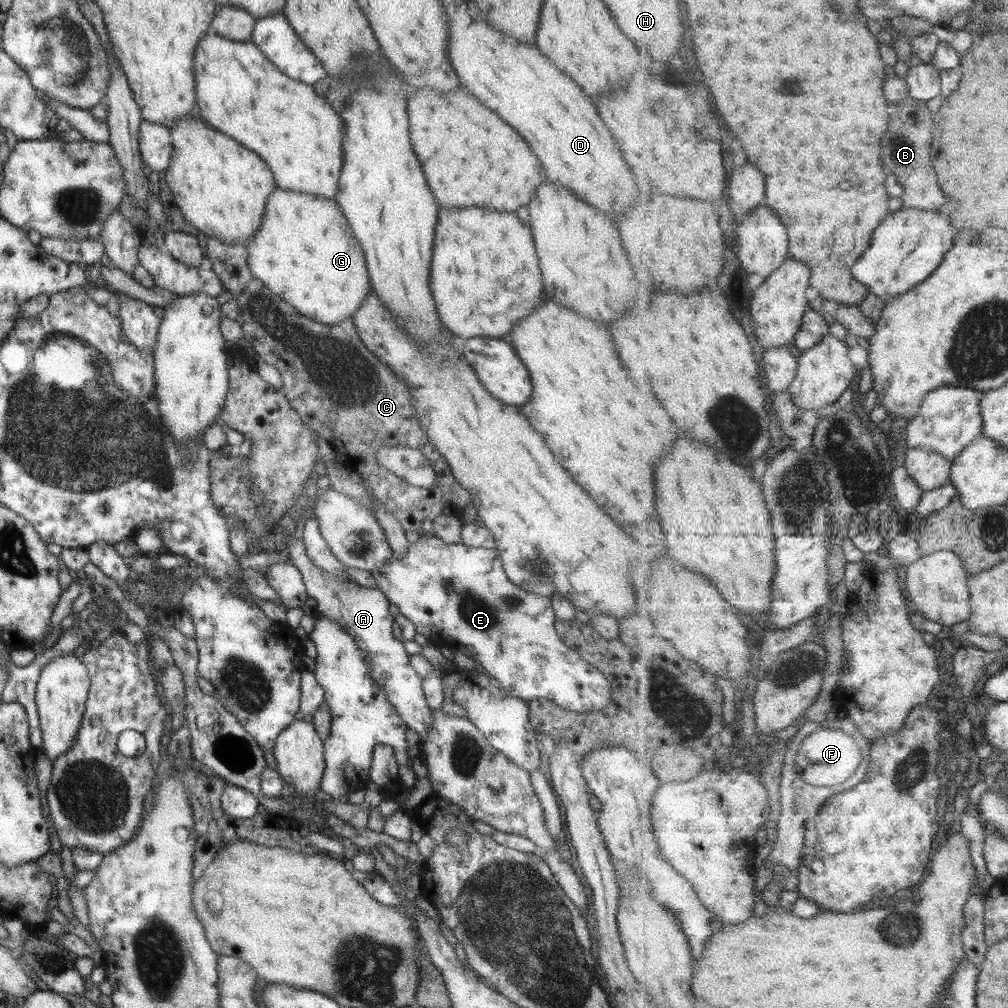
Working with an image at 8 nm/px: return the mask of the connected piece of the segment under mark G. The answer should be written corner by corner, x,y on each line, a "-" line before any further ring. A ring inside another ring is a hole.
273,187
267,195
263,218
246,246
250,273
273,294
301,314
321,324
335,324
351,317
370,289
364,254
334,198

